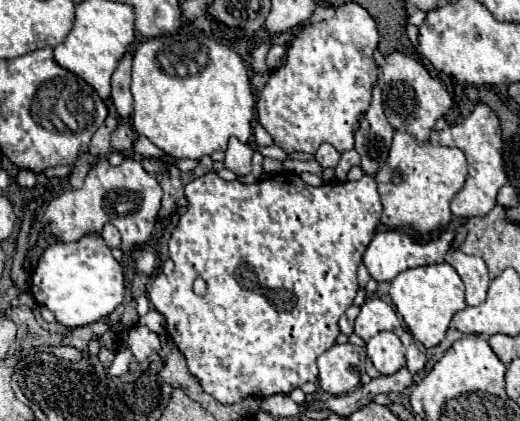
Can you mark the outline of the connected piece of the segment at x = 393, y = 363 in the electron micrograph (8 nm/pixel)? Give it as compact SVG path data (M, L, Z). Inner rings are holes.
M380 332L374 338L370 338L366 344L366 352L374 368L382 376L390 376L398 372L402 366L406 366L404 346L394 332Z

